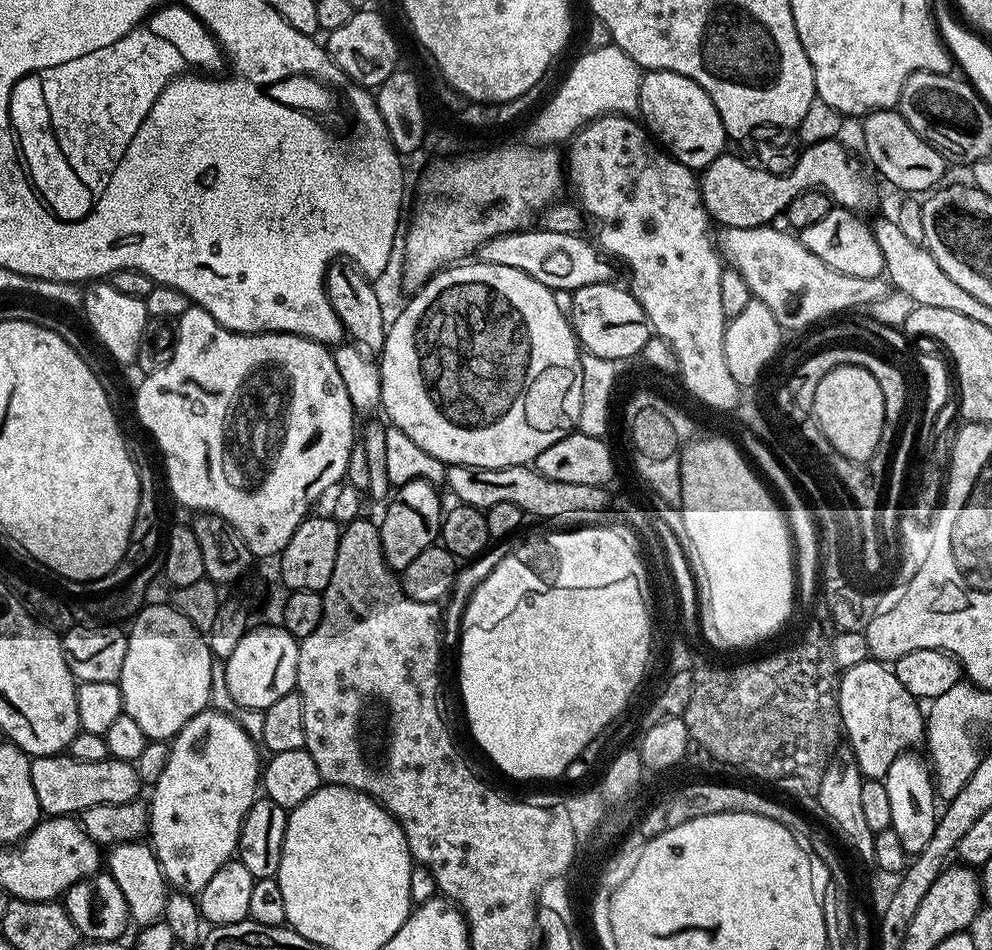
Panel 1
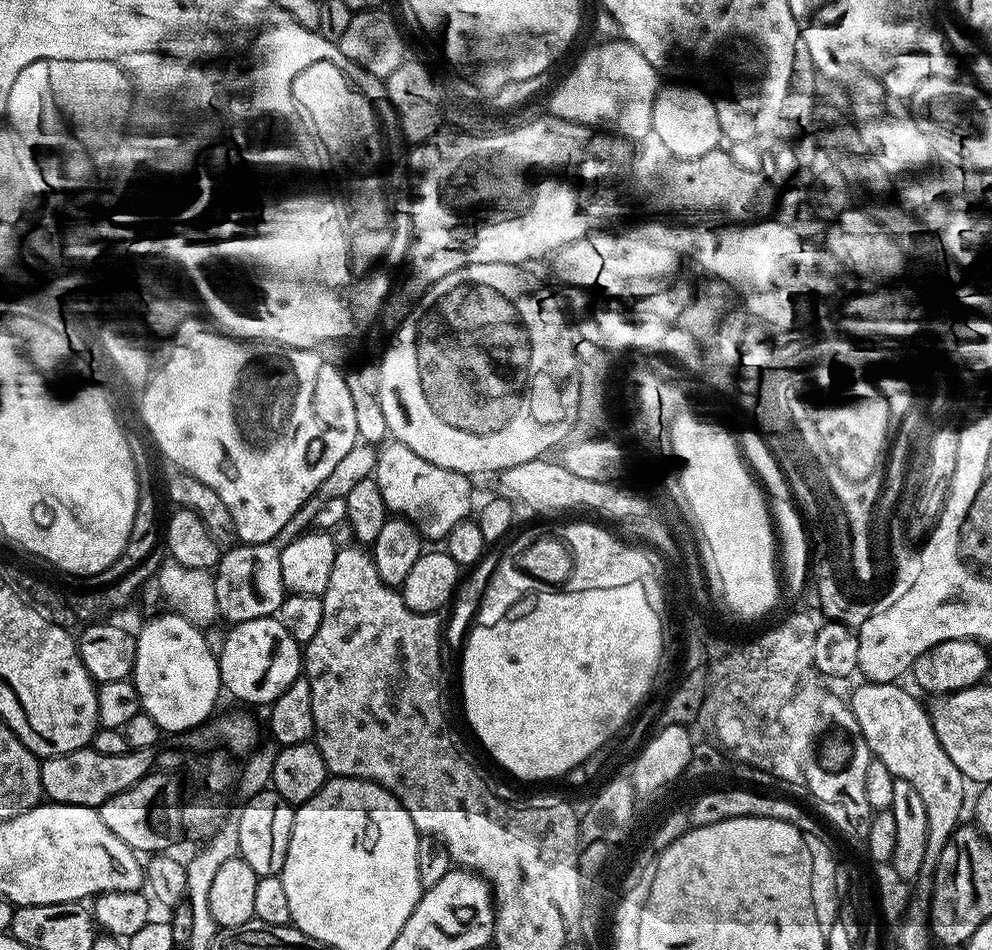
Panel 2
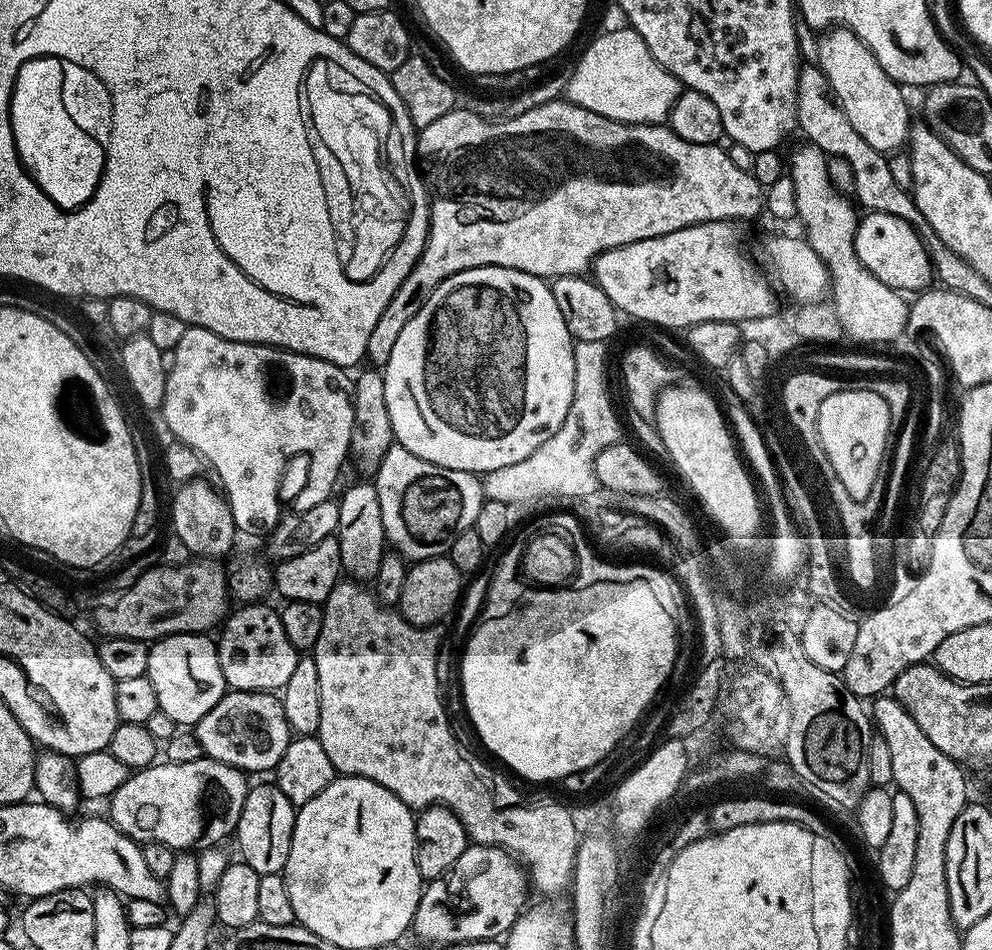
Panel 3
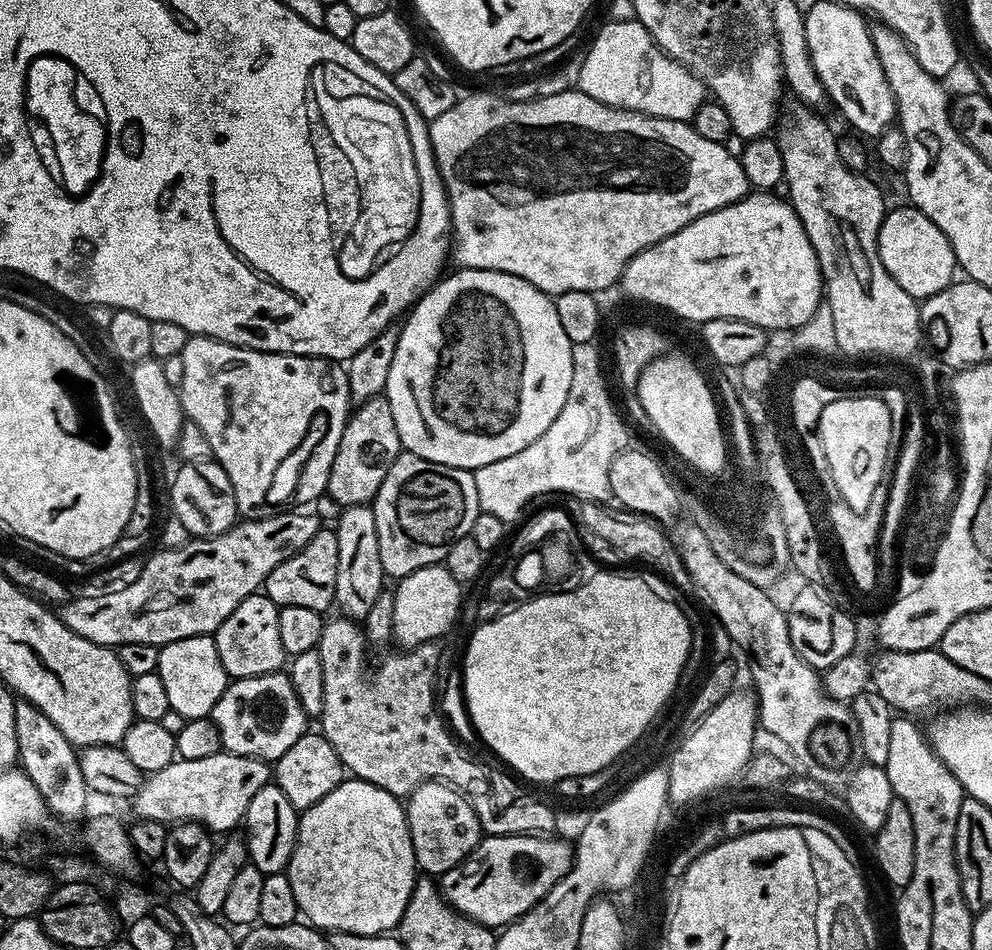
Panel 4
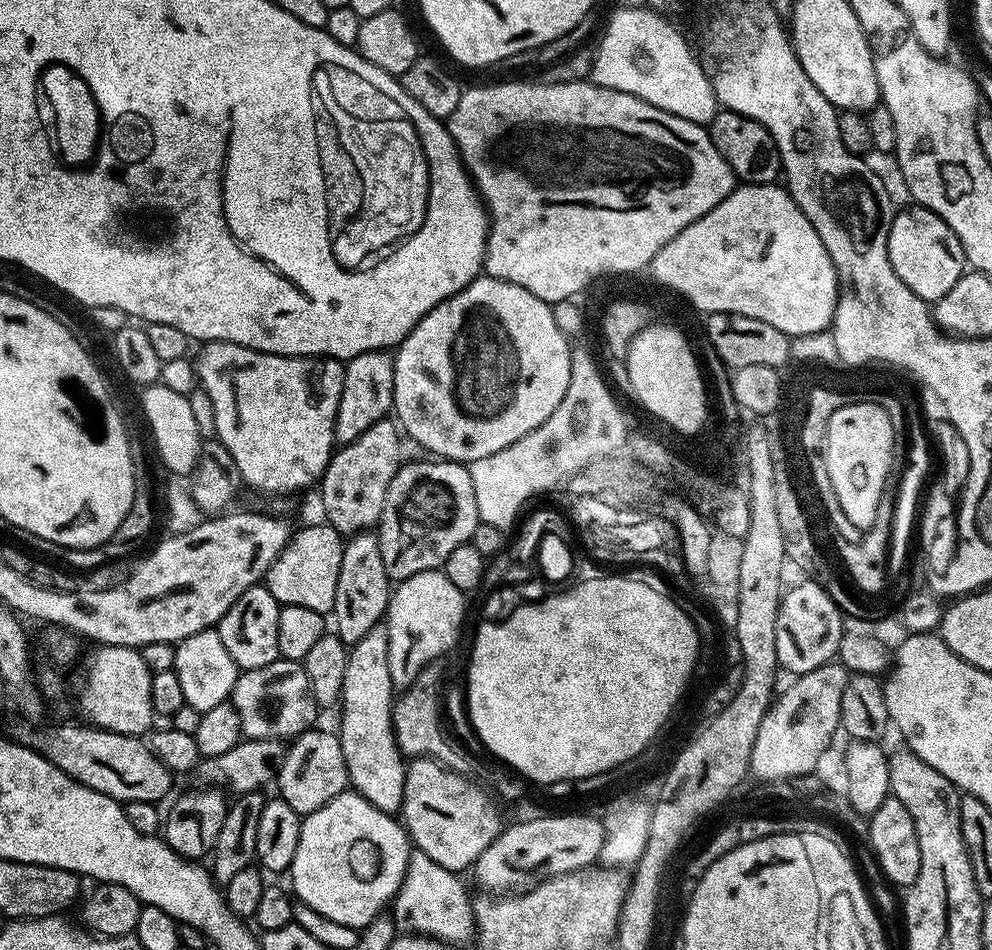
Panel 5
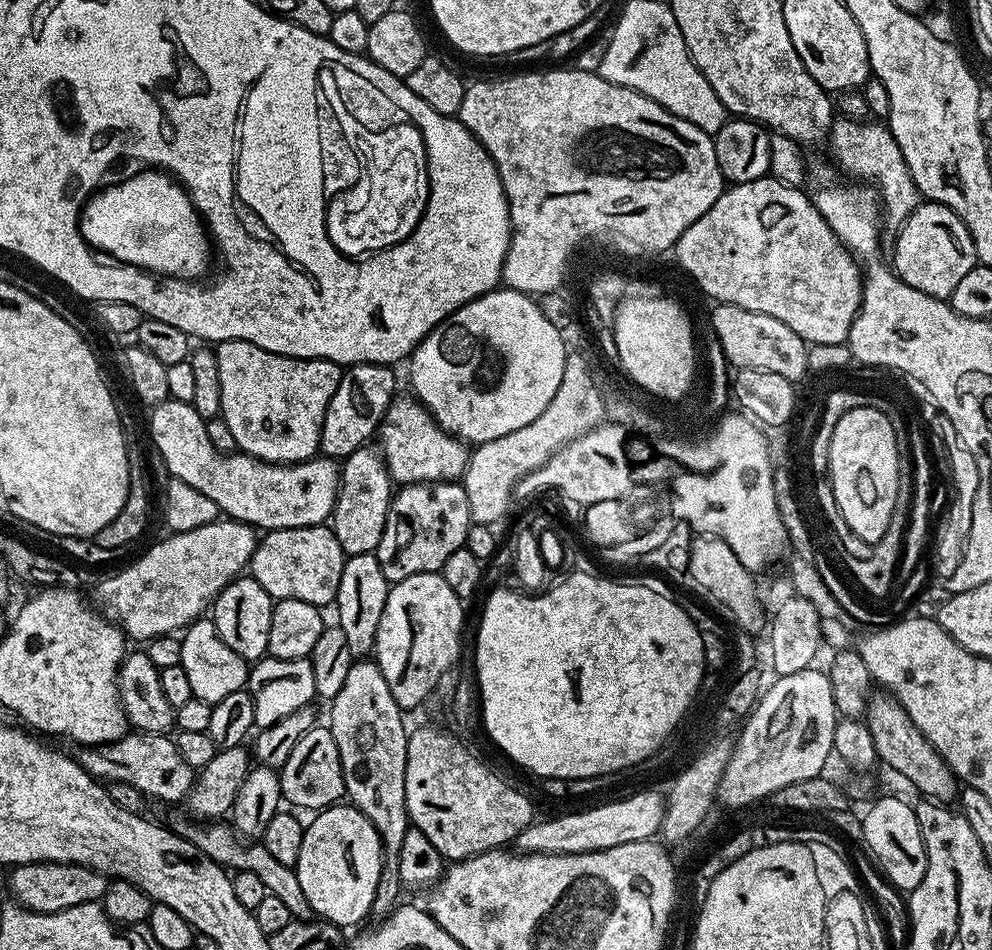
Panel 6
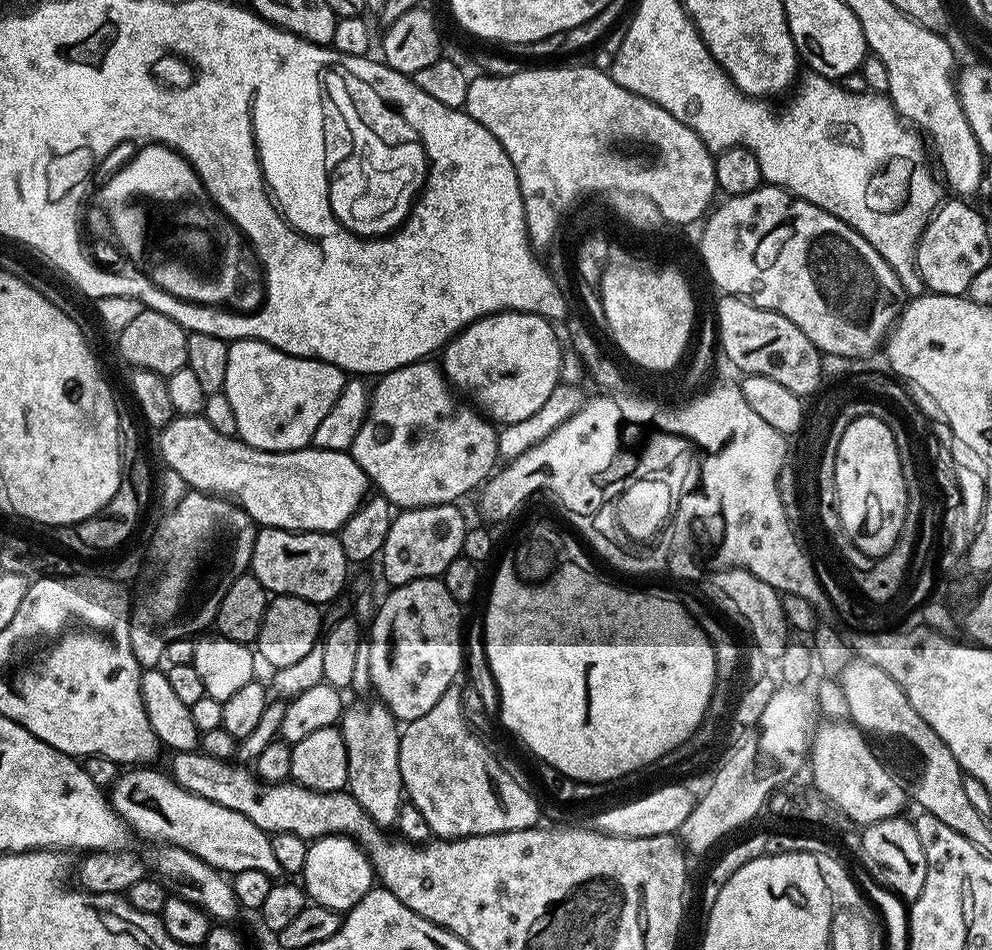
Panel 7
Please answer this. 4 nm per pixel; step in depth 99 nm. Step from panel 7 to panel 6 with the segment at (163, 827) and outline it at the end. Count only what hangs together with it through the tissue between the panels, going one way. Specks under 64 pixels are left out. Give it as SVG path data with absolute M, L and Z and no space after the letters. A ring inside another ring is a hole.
M208 822L203 826L196 826L200 828L191 828L190 825L184 824L179 825L178 831L181 836L188 837L193 844L196 844L206 853L215 864L223 866L228 870L239 870L241 872L253 872L258 874L258 878L262 878L262 882L266 886L268 895L277 896L282 898L282 902L286 902L286 906L290 909L290 914L298 920L303 920L305 922L311 921L313 919L314 913L310 902L306 902L306 894L302 894L302 886L298 883L298 874L295 868L290 866L282 866L282 862L278 862L278 858L274 858L270 854L270 850L264 848L263 843L260 842L242 842L241 837L237 836L235 831L227 823L224 822Z

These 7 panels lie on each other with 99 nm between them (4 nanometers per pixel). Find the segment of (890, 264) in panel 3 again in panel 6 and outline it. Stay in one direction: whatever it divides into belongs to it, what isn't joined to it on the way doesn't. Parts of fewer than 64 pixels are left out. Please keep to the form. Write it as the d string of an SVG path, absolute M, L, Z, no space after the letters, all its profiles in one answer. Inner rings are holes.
M921 202L916 209L905 218L896 236L896 264L894 271L914 290L922 290L922 294L930 294L941 298L951 297L954 286L962 282L965 274L976 267L976 247L974 238L970 238L970 230L946 206L931 202Z

